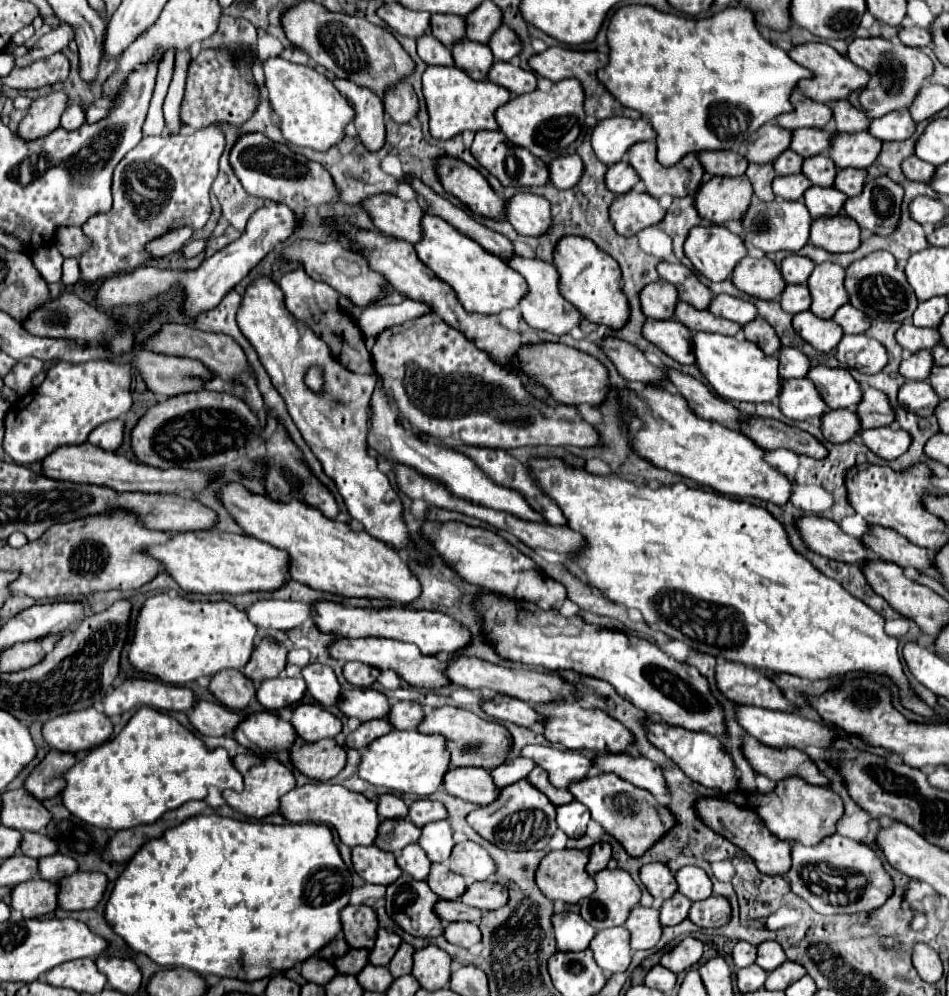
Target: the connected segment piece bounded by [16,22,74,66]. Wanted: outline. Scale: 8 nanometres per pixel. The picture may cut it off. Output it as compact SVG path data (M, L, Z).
M60 22L54 30L50 30L46 36L42 36L38 40L38 44L30 50L30 54L16 58L16 66L26 66L34 60L40 60L40 58L46 58L54 52L60 52L70 44L70 40L74 40L74 26Z

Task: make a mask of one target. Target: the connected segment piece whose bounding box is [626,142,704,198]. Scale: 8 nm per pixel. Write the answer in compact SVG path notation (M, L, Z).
M640 142L640 144L634 144L628 154L626 154L626 160L630 162L630 166L638 172L638 176L642 178L642 182L646 184L646 192L654 198L660 198L664 194L670 194L674 198L684 198L688 194L696 194L700 184L702 184L702 176L704 176L704 168L698 160L696 154L688 154L680 164L674 164L674 166L662 166L658 160L656 160L656 144L654 142Z

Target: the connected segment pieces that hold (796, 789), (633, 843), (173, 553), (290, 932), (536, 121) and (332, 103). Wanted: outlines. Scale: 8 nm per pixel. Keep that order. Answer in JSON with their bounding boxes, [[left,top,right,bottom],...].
[[748,778,844,846],[568,774,676,858],[150,530,290,594],[106,814,352,980],[496,78,588,162],[262,58,354,150]]

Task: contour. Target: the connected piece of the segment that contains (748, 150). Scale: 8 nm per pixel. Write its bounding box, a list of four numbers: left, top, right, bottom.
[740,122,792,164]

